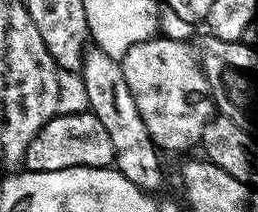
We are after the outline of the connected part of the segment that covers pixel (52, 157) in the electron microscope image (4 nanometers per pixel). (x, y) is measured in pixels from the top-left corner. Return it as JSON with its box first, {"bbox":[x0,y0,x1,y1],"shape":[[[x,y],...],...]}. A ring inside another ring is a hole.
{"bbox":[22,110,115,172],"shape":[[[88,110],[75,114],[56,114],[45,126],[41,126],[25,150],[22,167],[28,172],[52,172],[70,168],[109,168],[114,162],[115,151],[109,133],[105,126],[101,126],[101,118]]]}

